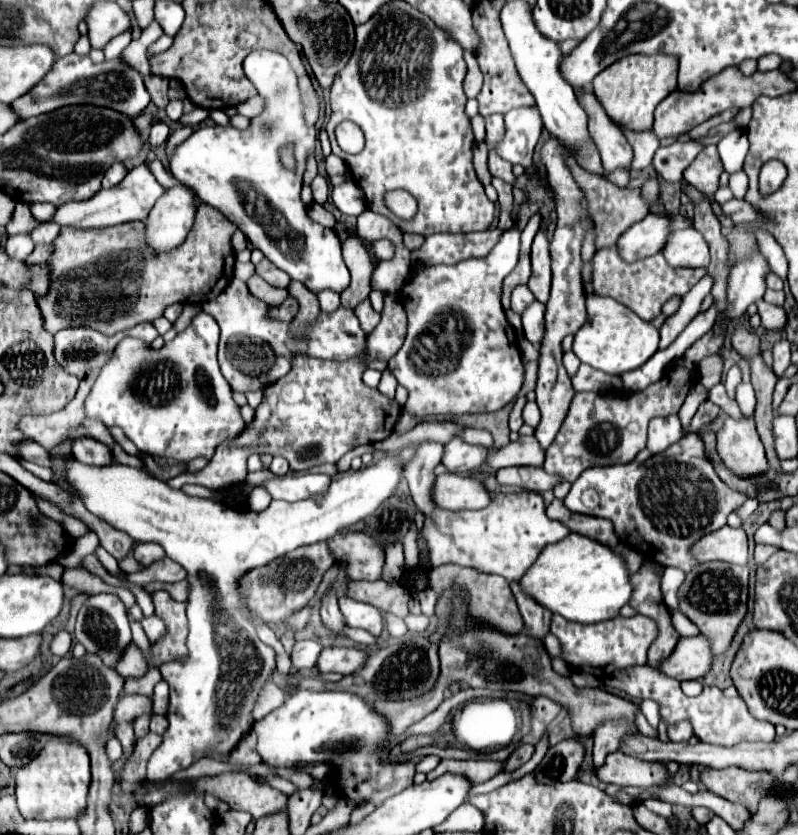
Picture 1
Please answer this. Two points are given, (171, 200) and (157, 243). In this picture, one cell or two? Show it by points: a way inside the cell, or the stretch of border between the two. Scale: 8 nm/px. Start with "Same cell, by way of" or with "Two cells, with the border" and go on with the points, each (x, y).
Same cell, by way of (168, 221)

